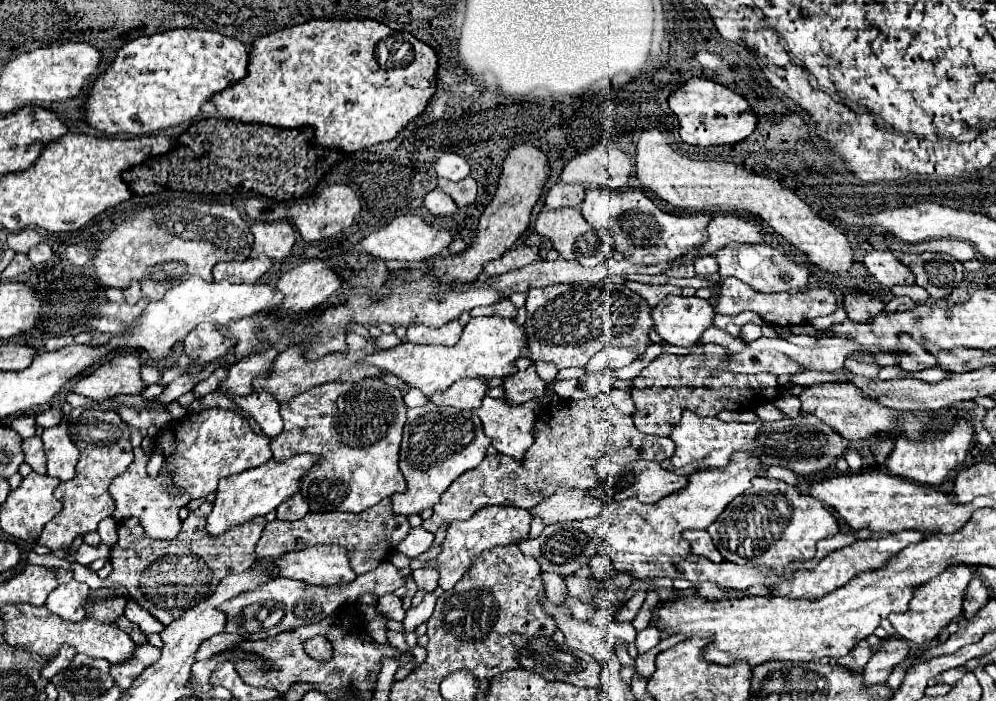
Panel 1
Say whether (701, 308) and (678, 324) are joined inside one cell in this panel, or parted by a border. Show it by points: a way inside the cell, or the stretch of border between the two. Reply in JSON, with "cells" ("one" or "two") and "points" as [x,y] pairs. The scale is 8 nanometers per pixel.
{"cells":"one","points":[[693,318]]}

